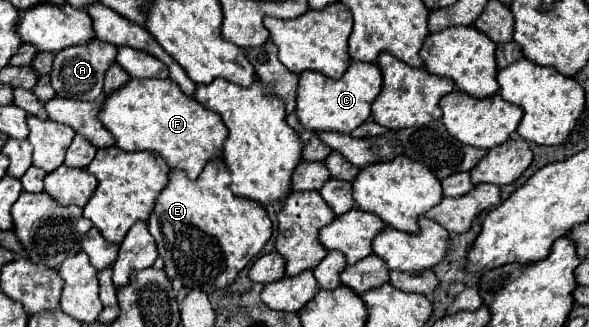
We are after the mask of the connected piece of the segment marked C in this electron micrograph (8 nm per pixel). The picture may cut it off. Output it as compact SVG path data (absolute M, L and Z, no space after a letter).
M351 60L347 72L339 78L327 78L319 72L301 72L297 86L297 118L311 132L339 132L349 134L363 124L371 114L371 102L379 94L383 76L377 64Z

